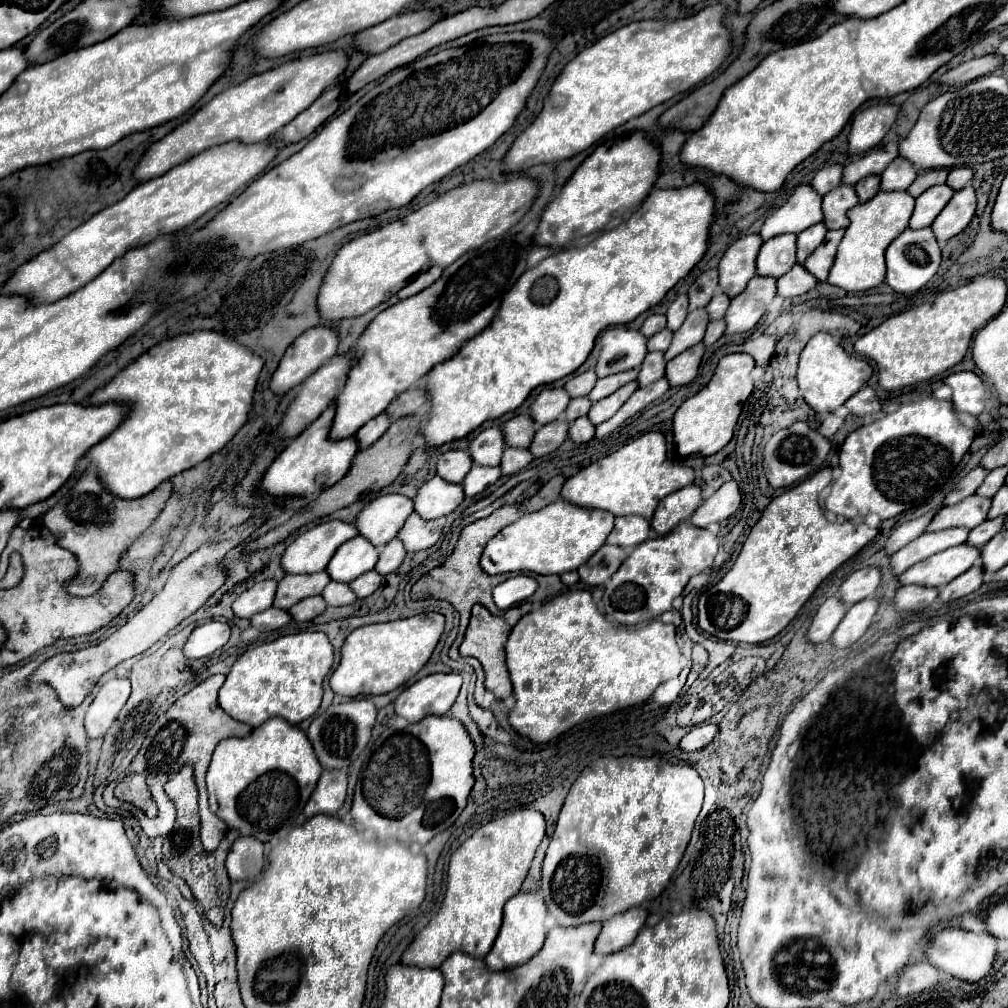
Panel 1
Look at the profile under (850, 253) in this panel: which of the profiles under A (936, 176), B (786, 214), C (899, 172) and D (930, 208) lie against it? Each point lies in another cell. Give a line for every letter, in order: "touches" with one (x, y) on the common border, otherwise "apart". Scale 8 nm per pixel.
A: touches (910, 194)
B: apart
C: touches (892, 190)
D: touches (912, 212)

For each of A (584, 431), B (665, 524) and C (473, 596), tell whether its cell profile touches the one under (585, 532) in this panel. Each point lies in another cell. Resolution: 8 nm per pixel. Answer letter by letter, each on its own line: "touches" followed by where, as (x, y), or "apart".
A: apart
B: apart
C: touches (501, 530)

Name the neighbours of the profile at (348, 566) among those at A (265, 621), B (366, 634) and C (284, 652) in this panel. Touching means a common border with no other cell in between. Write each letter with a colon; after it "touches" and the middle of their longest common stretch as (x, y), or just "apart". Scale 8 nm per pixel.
A: apart
B: apart
C: apart

